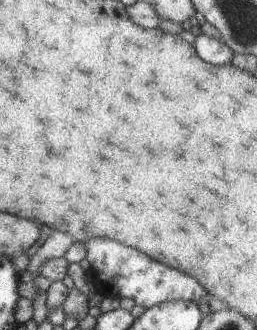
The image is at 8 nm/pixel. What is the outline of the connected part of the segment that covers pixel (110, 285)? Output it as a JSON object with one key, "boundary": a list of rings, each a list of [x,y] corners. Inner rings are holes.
{"boundary":[[[91,238],[84,244],[87,252],[86,259],[90,262],[91,266],[89,270],[89,273],[91,273],[91,284],[96,286],[96,292],[104,296],[113,297],[115,300],[132,298],[132,300],[135,300],[135,304],[139,304],[145,309],[166,301],[192,301],[197,304],[197,301],[200,299],[206,302],[211,299],[209,292],[204,290],[204,287],[195,278],[180,272],[178,269],[170,268],[165,264],[152,260],[152,258],[142,251],[118,244],[118,242],[108,240],[107,238]]]}

